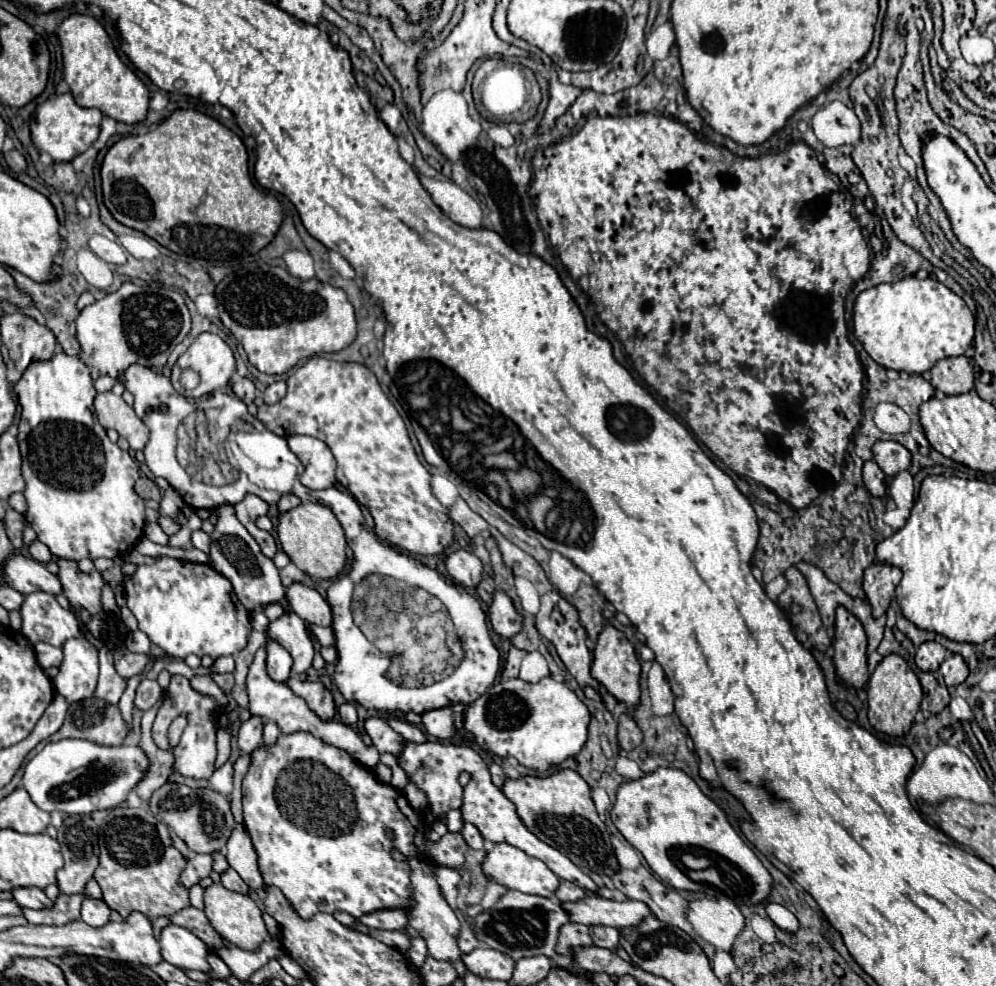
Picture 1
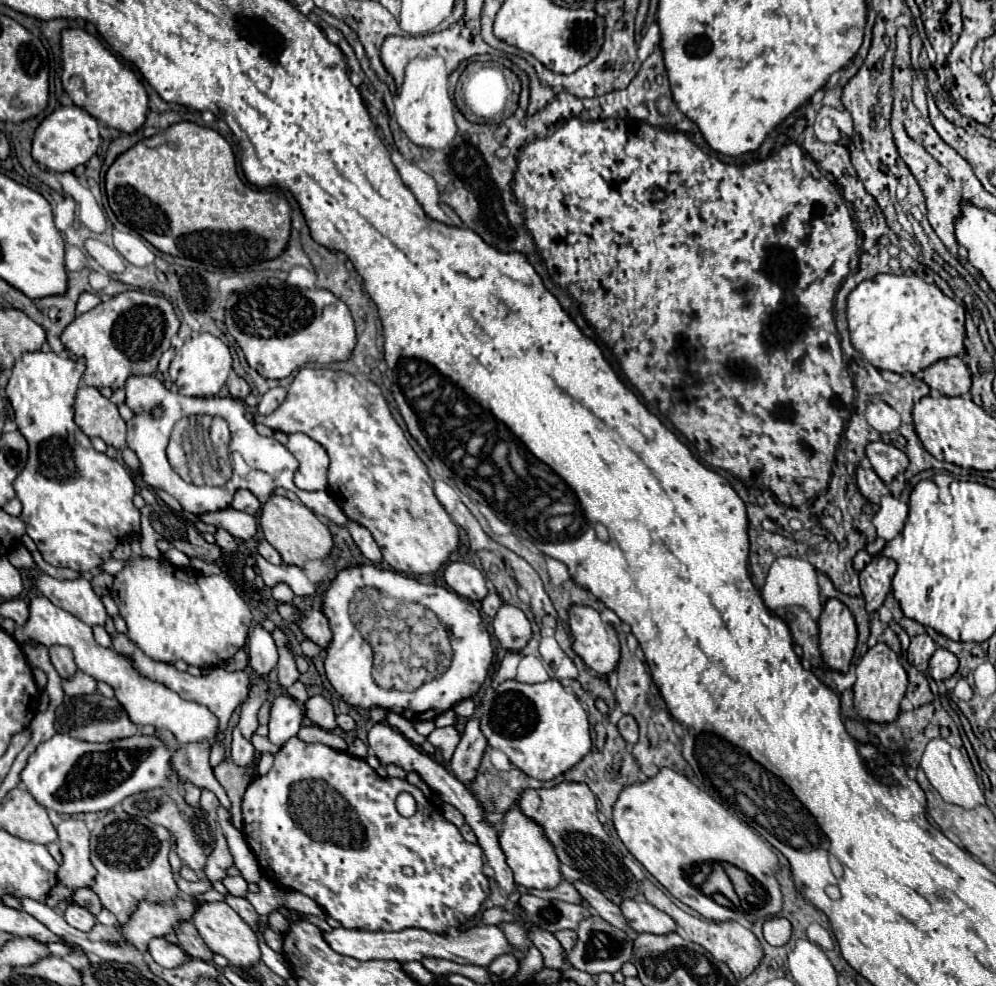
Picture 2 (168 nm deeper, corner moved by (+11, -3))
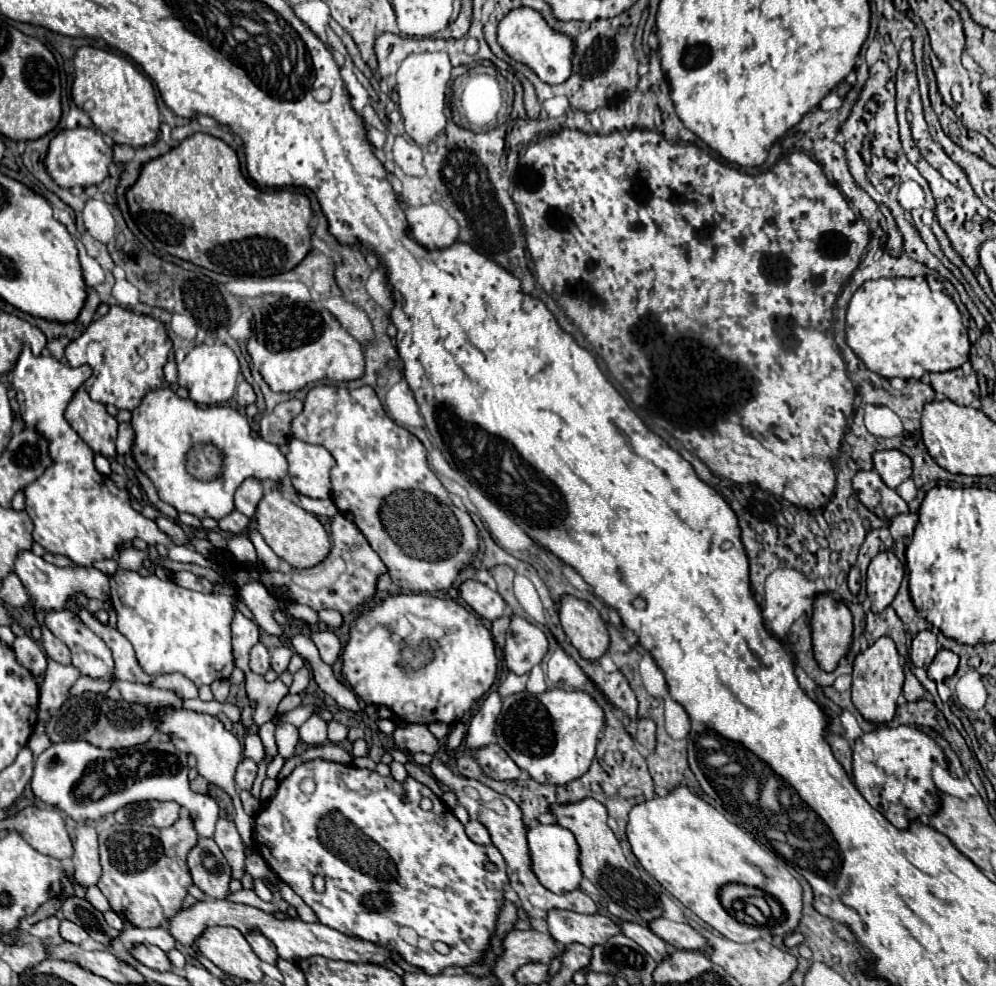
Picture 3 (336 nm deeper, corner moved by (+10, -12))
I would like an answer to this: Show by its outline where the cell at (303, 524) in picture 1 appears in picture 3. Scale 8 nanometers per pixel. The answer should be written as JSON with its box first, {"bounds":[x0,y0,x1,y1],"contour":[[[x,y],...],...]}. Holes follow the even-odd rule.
{"bounds":[256,487,332,569],"contour":[[[272,487],[264,493],[256,507],[256,523],[258,531],[262,533],[264,541],[270,545],[270,549],[284,561],[288,561],[296,569],[306,569],[318,565],[322,559],[328,557],[332,543],[322,527],[322,523],[316,519],[316,515],[300,509],[292,501],[288,501],[280,489]]]}

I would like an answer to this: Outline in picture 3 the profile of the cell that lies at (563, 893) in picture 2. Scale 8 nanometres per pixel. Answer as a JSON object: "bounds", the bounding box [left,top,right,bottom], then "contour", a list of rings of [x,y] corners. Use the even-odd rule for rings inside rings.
{"bounds":[430,759,598,919],"contour":[[[432,759],[430,763],[430,769],[434,773],[434,777],[448,785],[456,797],[458,797],[458,803],[462,807],[466,807],[466,811],[470,813],[470,819],[478,819],[488,831],[490,831],[490,837],[492,837],[492,843],[500,849],[500,853],[504,855],[506,863],[508,863],[508,877],[510,877],[510,885],[512,889],[516,891],[518,899],[520,899],[520,907],[532,917],[532,919],[544,919],[546,913],[550,909],[568,909],[568,911],[576,911],[576,913],[596,913],[598,907],[596,903],[580,889],[576,891],[568,891],[568,893],[562,893],[562,895],[556,895],[548,889],[544,889],[544,885],[540,885],[540,881],[536,881],[536,875],[532,873],[532,861],[528,857],[528,841],[526,841],[526,825],[522,821],[522,813],[520,813],[520,807],[506,795],[500,795],[496,793],[494,789],[486,787],[484,783],[480,781],[474,781],[474,779],[466,779],[466,777],[458,777],[454,775],[440,759]]]}

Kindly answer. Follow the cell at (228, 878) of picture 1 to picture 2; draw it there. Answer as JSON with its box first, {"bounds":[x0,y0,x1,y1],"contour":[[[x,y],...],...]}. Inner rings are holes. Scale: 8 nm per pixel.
{"bounds":[225,894,257,930],"contour":[[[225,894],[225,902],[227,902],[253,930],[257,930],[257,912],[255,912],[255,908],[253,908],[245,898],[237,898],[237,896],[233,896],[233,894]]]}

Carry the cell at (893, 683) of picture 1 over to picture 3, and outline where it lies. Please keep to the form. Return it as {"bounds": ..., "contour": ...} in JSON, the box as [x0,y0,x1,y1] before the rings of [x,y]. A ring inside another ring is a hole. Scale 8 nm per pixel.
{"bounds":[852,637,904,723],"contour":[[[880,637],[866,651],[856,655],[852,673],[852,703],[866,721],[874,723],[892,721],[896,713],[896,699],[902,693],[902,683],[904,683],[904,669],[896,645],[890,637]]]}

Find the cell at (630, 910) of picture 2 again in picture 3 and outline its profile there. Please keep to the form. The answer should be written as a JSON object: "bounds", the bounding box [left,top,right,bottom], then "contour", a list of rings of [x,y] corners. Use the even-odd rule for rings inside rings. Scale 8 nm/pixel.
{"bounds":[650,919,708,951],"contour":[[[654,919],[650,925],[652,933],[662,937],[668,945],[676,949],[686,949],[686,951],[706,951],[708,941],[702,937],[696,929],[692,929],[688,923],[676,923],[670,919]]]}

